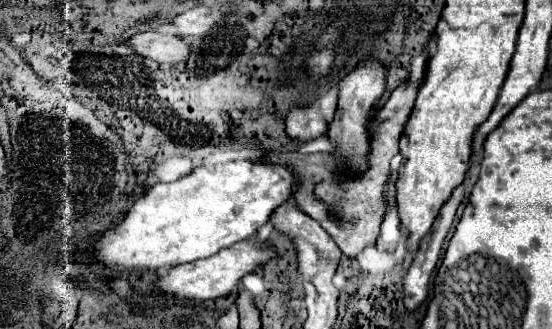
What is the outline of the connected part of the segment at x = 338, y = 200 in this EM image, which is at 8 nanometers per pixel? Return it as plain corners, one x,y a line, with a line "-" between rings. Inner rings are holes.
401,84
391,92
389,100
383,108
377,110
375,118
369,122
369,154
367,154
367,170
355,176
333,174
331,168
341,168
341,160
335,152
319,152
319,154
301,154
301,152
285,152
279,156
267,156
265,162
287,162
293,172
299,176
299,188
295,190
295,198
305,214
321,224
321,228
337,242
343,254
355,258
365,246
375,244
379,236
379,224
383,220
383,184
389,176
389,162
399,152
399,136
403,126
411,114
415,102
417,86

